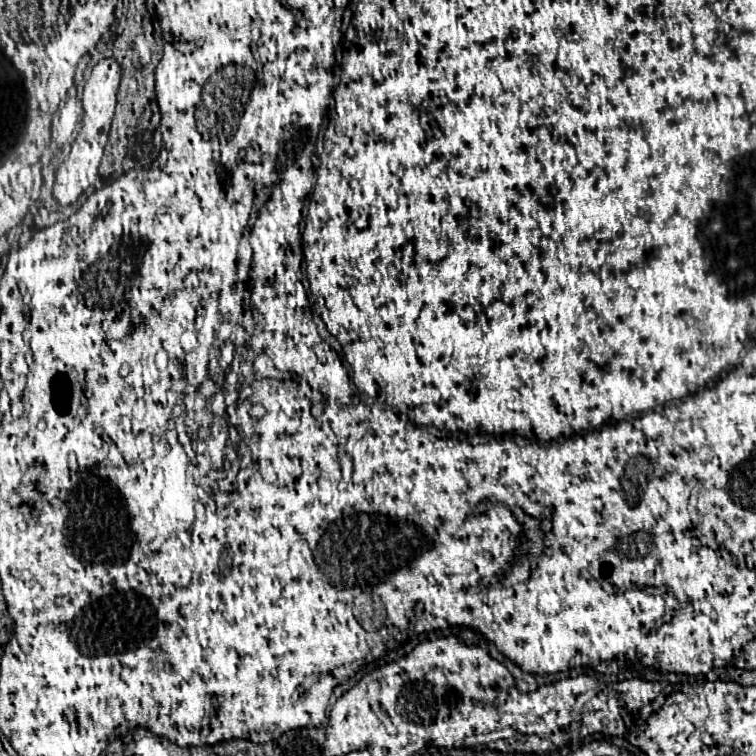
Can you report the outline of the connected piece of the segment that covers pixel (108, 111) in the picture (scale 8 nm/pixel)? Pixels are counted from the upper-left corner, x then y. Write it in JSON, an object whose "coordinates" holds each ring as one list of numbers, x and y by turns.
{"coordinates":[[101,59,93,67,89,79,85,81,83,127,81,127,77,139,73,141,71,153,63,159,63,163,55,171,53,197,61,205,75,203,97,179,97,169,99,169,99,163,101,163,101,157,103,157,103,147,107,145,107,133,109,133,109,127,111,127,113,111,115,111,115,95,117,95,117,89,119,89,119,81,121,81,121,67,115,59]]}

